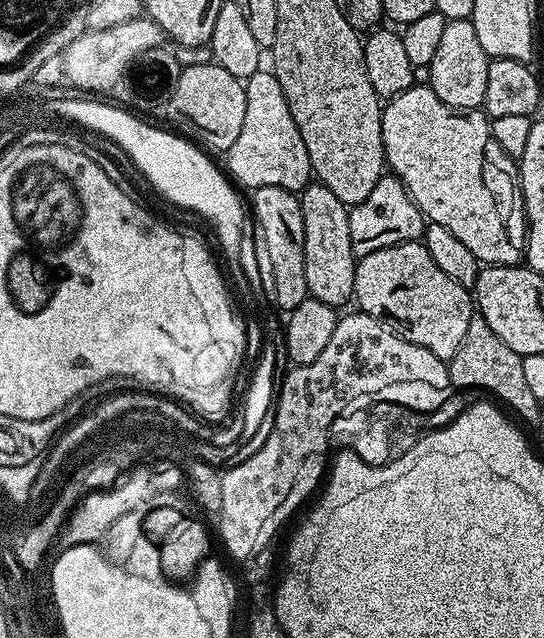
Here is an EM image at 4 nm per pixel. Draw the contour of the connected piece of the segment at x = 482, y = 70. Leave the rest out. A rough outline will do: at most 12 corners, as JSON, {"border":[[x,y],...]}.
{"border":[[451,19],[428,68],[444,105],[481,108],[491,58],[470,19]]}

